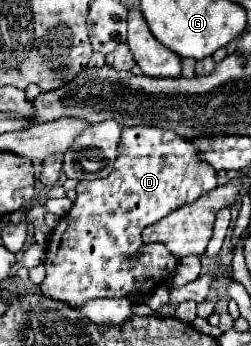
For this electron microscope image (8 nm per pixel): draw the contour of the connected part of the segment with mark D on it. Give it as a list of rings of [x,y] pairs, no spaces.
[[[149,125],[123,127],[117,159],[109,177],[97,181],[79,181],[77,199],[71,211],[53,229],[53,237],[47,245],[47,277],[41,285],[43,295],[75,307],[79,303],[85,303],[87,299],[133,297],[137,293],[147,295],[149,291],[157,289],[163,279],[167,281],[171,271],[177,267],[177,261],[171,259],[171,253],[161,243],[143,243],[141,231],[147,225],[167,217],[171,211],[193,203],[195,199],[199,199],[199,195],[215,189],[215,183],[217,173],[211,171],[211,167],[207,167],[207,163],[203,163],[199,155],[195,155],[193,143],[185,141],[177,133]]]

